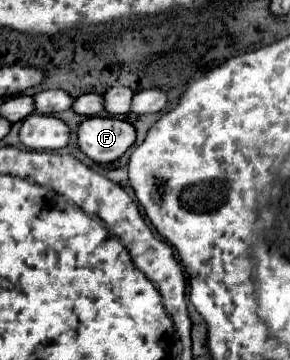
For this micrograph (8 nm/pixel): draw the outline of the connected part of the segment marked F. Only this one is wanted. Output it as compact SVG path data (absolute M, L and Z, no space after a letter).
M87 118L79 130L81 150L95 162L113 162L135 142L133 124L119 118Z

